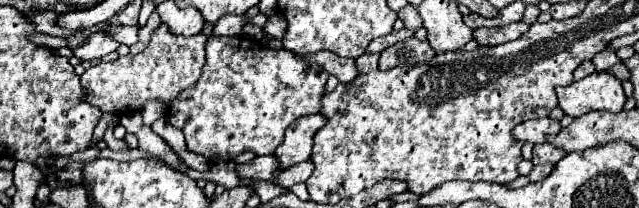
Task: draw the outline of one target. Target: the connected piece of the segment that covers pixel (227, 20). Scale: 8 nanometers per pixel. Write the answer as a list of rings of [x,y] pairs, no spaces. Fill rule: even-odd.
[[[222,17],[214,25],[214,33],[212,35],[240,35],[244,23],[246,23],[244,17]]]

